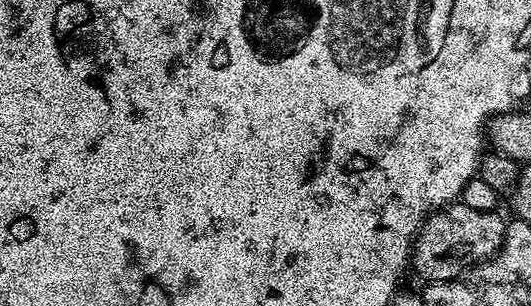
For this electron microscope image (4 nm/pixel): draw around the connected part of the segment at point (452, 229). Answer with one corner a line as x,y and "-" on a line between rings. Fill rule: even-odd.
455,203
439,209
437,213
430,214
426,218
426,222
422,224
422,228
418,230
417,237
414,238
413,272
418,272
423,277
423,282
426,283
452,281
463,276
475,265
487,261
489,257
498,252
498,248
502,246
502,240
506,234
508,221
507,218
502,218
499,213
498,211
476,210
461,203

